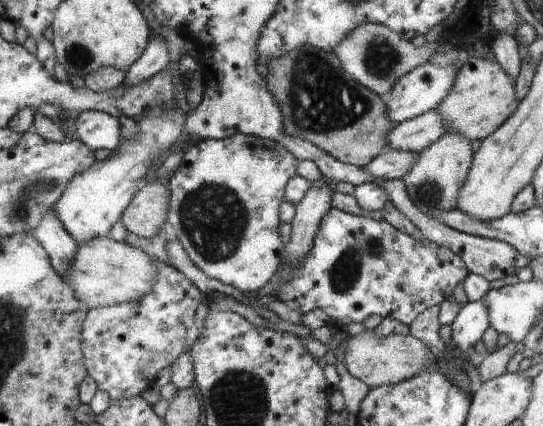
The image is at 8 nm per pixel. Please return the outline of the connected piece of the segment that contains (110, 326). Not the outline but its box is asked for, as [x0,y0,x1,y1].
[82,258,211,400]

